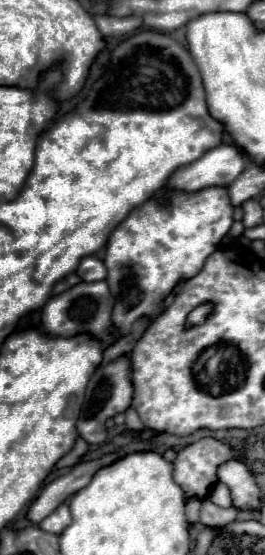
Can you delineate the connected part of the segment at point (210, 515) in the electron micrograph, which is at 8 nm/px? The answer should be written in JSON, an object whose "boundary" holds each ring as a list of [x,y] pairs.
{"boundary":[[[204,498],[202,500],[202,508],[200,508],[200,522],[204,526],[210,526],[210,528],[214,528],[214,526],[228,526],[228,524],[236,522],[236,508],[222,510],[222,508],[214,506],[208,498]]]}

